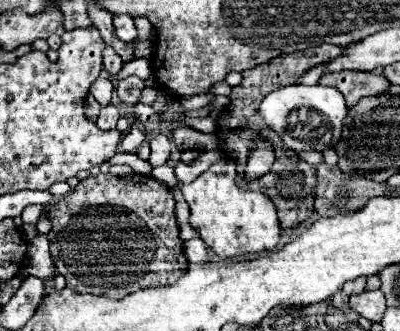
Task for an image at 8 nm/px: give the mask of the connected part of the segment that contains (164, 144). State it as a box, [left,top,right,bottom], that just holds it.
[148,135,170,167]

